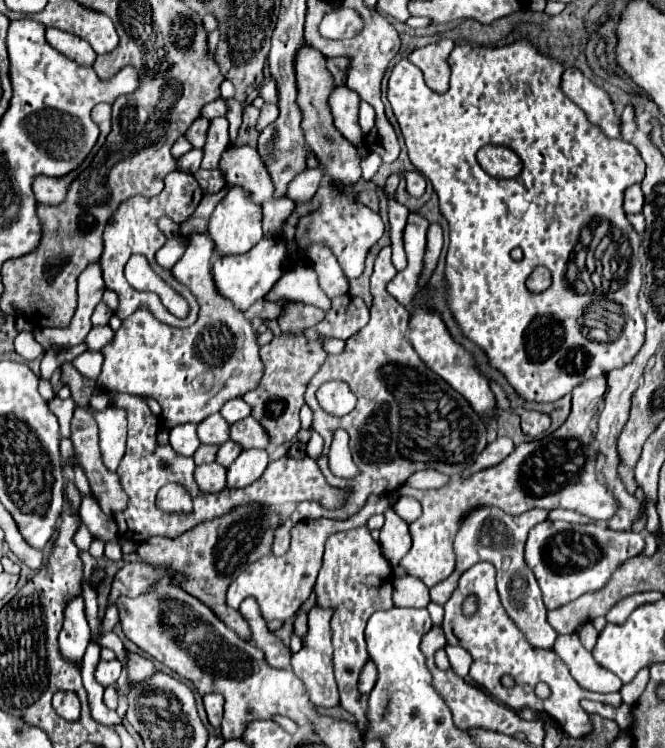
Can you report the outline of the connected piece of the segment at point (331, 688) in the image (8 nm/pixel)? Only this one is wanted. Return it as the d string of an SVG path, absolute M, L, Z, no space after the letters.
M314 605L308 613L308 633L304 639L304 647L292 655L292 671L298 679L304 681L310 699L318 707L336 707L338 705L338 685L334 679L334 665L332 665L332 643L330 643L330 619L334 615L334 609L324 609L320 605Z

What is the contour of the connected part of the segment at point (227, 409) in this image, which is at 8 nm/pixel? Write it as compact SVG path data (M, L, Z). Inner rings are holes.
M230 399L224 407L222 407L222 417L232 425L232 423L236 423L238 419L244 419L244 417L248 417L252 411L250 411L250 405L244 401L244 399Z

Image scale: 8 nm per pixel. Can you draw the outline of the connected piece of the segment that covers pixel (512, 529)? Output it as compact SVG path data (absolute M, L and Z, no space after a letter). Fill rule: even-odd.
M478 507L474 511L470 511L466 515L466 519L462 521L462 527L456 535L454 541L454 551L456 551L456 569L458 571L466 571L470 565L478 563L478 561L490 561L496 567L496 585L500 596L501 603L508 615L516 623L519 629L524 631L524 635L528 637L528 641L534 647L542 647L542 649L550 649L558 637L558 633L554 631L554 627L550 627L548 619L546 619L546 605L542 601L542 591L538 587L538 581L534 579L534 573L530 571L530 567L524 561L524 545L528 539L528 531L546 519L552 521L570 521L570 523L590 523L594 519L586 517L586 515L578 515L578 511L560 511L554 509L550 511L542 511L542 509L530 509L518 517L512 517L508 513L504 513L498 507ZM518 587L518 603L510 602L510 591Z

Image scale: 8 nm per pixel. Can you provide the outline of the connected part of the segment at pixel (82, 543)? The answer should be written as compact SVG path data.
M80 521L80 531L74 533L74 543L78 549L88 549L92 543L92 535L90 531L86 531L86 525Z

